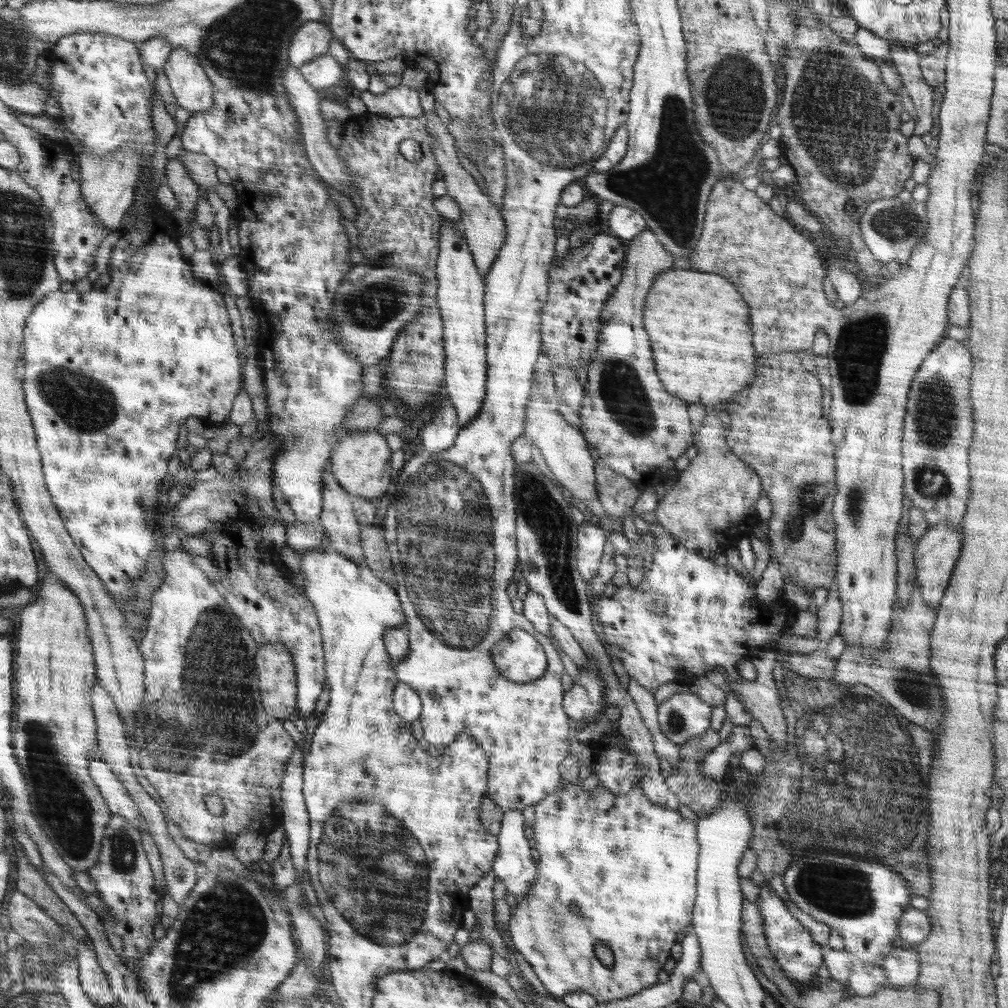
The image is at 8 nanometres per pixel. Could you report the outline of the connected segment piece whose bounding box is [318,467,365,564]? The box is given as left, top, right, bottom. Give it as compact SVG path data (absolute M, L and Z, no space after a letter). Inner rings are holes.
M328 467L323 471L323 484L324 510L318 522L330 540L329 548L356 564L364 564L361 526L353 513L354 497L338 484Z

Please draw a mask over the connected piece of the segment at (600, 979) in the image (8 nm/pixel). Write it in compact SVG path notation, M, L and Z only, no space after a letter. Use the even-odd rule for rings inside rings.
M579 781L574 784L564 785L560 790L547 795L546 799L536 803L535 821L531 827L536 840L535 848L540 854L538 860L539 874L535 878L531 892L525 896L524 900L518 902L515 910L512 911L509 918L510 934L514 946L522 956L529 962L534 969L538 980L542 982L544 988L548 990L553 997L558 1000L571 992L584 991L589 992L598 1003L614 1002L614 1000L624 1000L634 996L637 992L644 991L645 988L655 985L658 980L658 972L666 964L666 954L670 958L670 948L676 944L676 936L682 928L686 928L693 920L692 908L695 907L694 898L696 896L696 860L698 860L698 840L697 824L684 820L678 810L664 808L662 805L654 804L645 796L641 786L636 785L634 790L628 795L614 795L610 791L600 787L594 790L588 790L579 787ZM575 903L580 908L580 913L570 911L570 905ZM596 942L602 942L612 950L614 963L612 968L606 967L600 963L600 960L594 955L594 945Z

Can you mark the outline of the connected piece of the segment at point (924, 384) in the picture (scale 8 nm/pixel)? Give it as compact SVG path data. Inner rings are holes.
M946 337L921 364L914 396L910 396L910 420L906 420L906 496L923 511L930 527L948 521L959 531L970 494L968 448L974 434L970 406L972 353L962 342Z

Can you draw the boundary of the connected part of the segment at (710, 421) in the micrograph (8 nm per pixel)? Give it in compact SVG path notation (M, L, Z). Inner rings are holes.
M708 414L703 420L703 425L695 436L695 445L698 448L697 456L691 460L684 470L679 471L678 481L673 484L671 490L666 492L659 500L654 511L656 521L666 529L678 542L686 544L686 548L694 548L694 552L702 552L702 556L714 560L716 554L724 550L725 544L735 544L741 539L750 537L753 529L757 527L752 524L756 518L757 500L761 498L764 486L761 477L752 467L745 463L736 453L728 450L724 436L724 424L718 416Z

